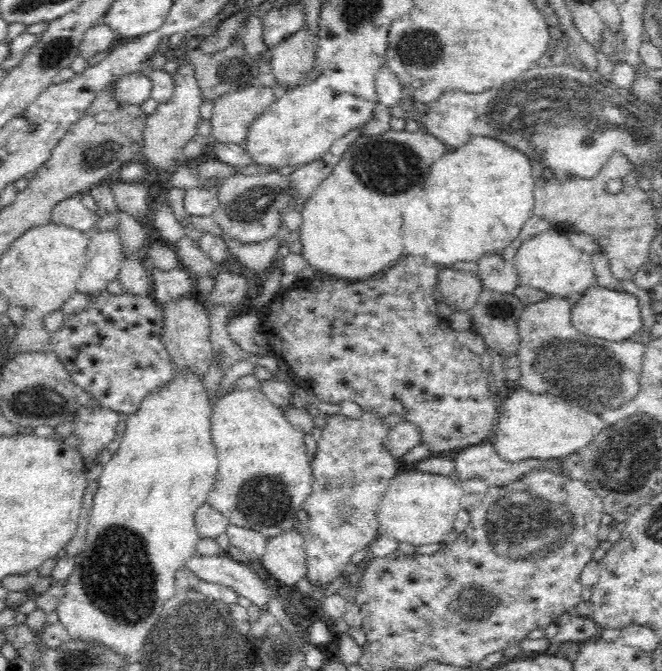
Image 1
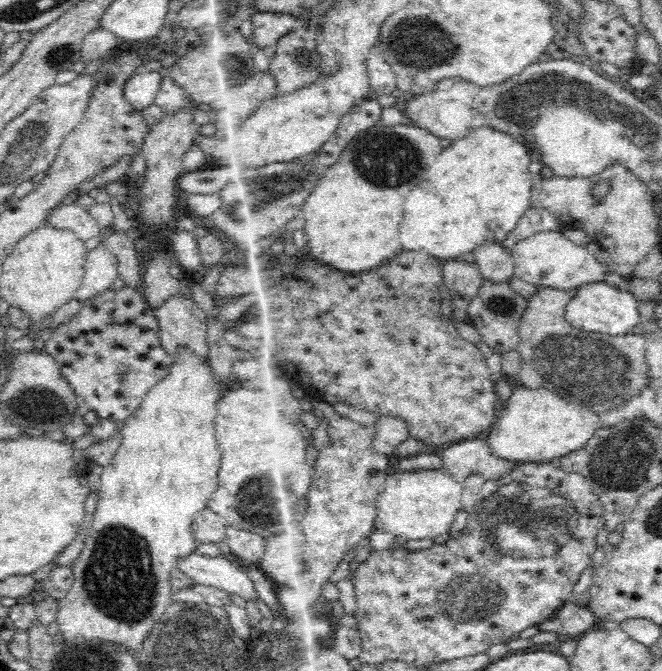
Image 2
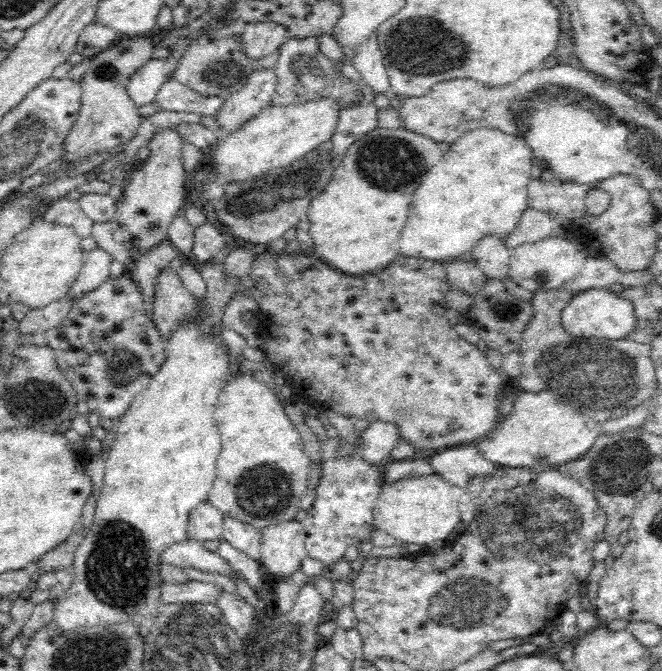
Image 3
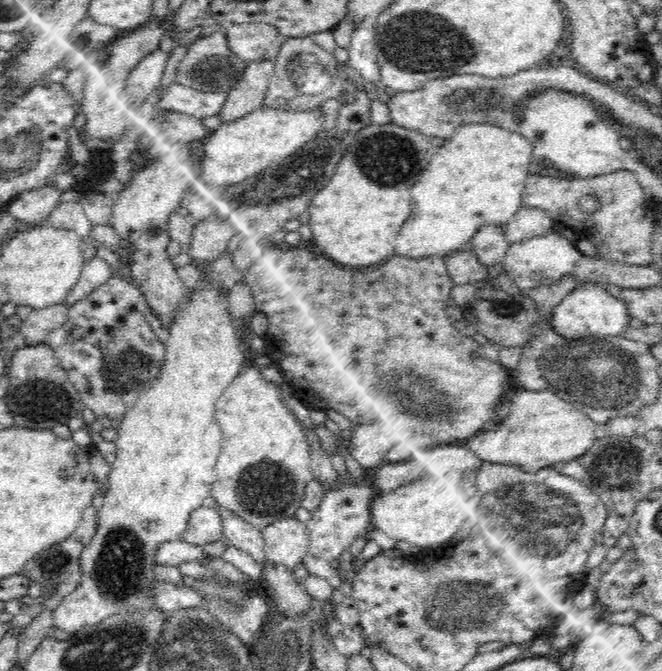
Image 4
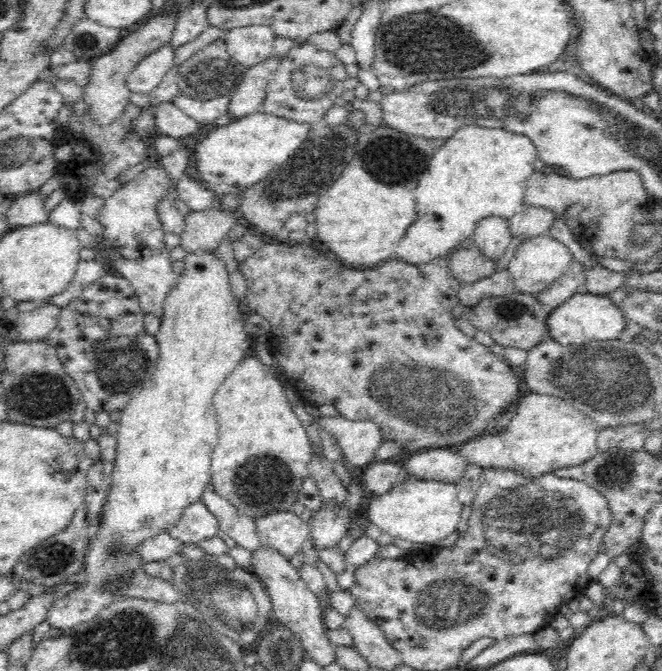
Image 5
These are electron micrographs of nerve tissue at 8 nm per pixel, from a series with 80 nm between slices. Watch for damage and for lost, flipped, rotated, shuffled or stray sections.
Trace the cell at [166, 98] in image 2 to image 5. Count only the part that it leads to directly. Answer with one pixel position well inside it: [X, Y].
[205, 111]

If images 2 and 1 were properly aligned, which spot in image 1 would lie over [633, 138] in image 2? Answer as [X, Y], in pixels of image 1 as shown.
[634, 143]

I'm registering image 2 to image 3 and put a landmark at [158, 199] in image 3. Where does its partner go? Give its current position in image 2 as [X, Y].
[159, 204]

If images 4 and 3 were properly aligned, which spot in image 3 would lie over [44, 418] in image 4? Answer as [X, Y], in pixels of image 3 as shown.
[41, 415]

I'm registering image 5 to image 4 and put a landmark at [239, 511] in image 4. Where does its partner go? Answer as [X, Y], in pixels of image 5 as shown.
[236, 508]

